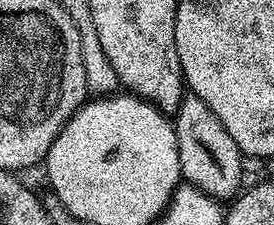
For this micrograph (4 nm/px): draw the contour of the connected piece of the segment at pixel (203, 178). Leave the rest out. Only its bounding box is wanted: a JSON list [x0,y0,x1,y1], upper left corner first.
[172,91,244,200]

